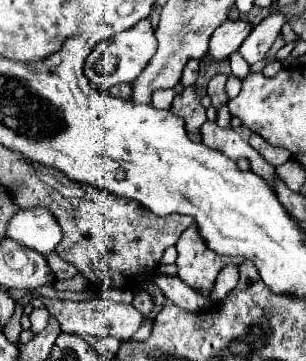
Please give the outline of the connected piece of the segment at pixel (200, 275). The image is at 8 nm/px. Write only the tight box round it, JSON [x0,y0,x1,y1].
[176,225,244,291]

